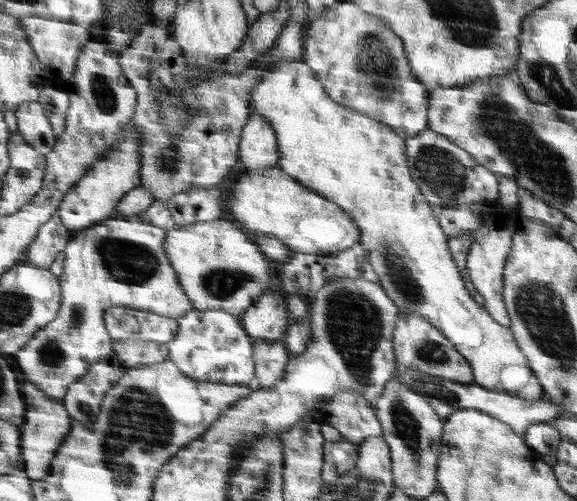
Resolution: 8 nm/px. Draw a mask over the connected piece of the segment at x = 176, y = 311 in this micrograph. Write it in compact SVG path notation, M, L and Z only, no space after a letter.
M143 217L110 218L102 224L75 233L65 251L65 270L59 277L63 288L62 311L58 318L30 341L24 351L16 355L24 372L30 375L30 379L34 379L35 384L38 383L38 387L42 387L50 395L66 397L72 383L80 381L92 365L114 353L114 339L105 320L106 313L111 308L125 306L130 309L151 310L179 320L196 310L194 301L186 294L180 275L166 251L165 241L168 235L168 229L158 227Z

